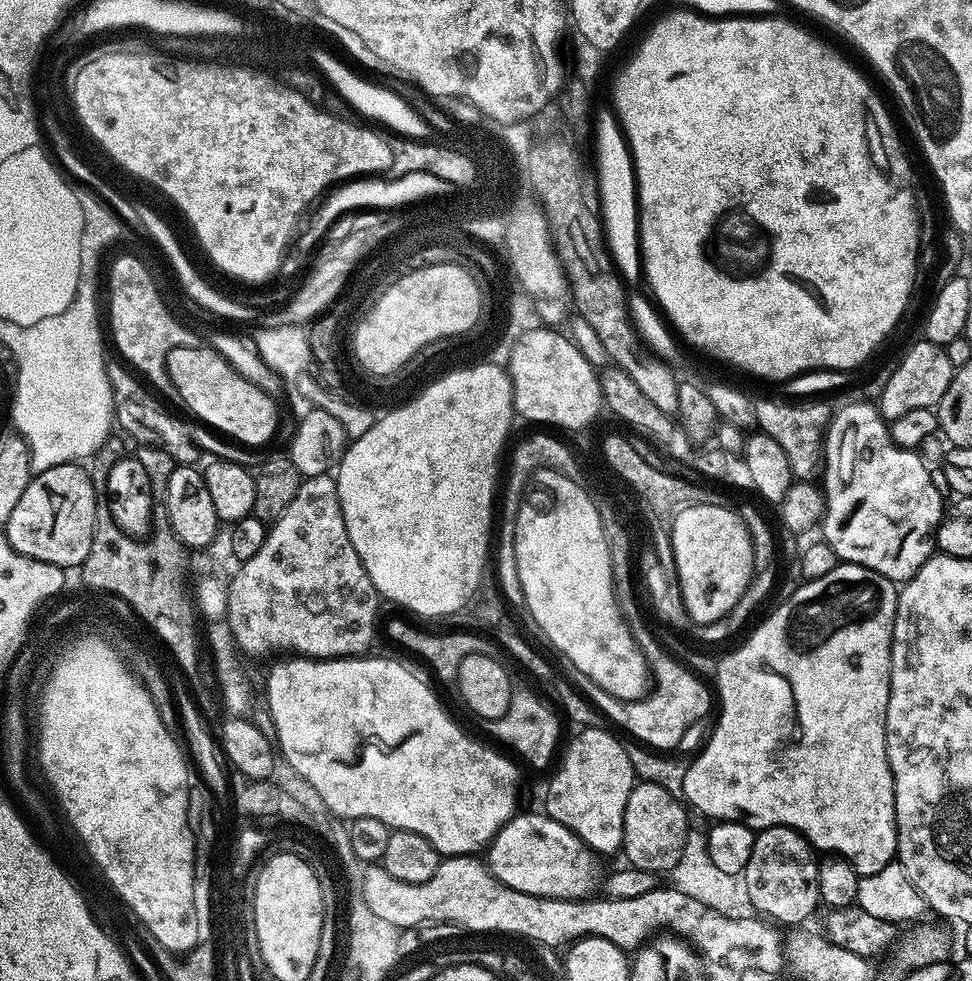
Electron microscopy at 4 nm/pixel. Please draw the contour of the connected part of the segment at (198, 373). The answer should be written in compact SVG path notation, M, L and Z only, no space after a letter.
M197 346L194 348L175 348L168 355L168 377L172 379L172 387L175 395L184 399L184 404L197 416L197 421L203 422L209 429L217 428L225 432L233 441L244 446L261 446L276 432L276 406L277 401L268 397L258 386L251 384L242 374L238 373L222 357L209 346Z

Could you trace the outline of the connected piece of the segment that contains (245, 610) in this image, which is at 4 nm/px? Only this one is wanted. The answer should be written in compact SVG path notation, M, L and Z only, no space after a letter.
M325 474L322 476L309 476L301 479L300 489L298 494L294 494L294 502L290 502L290 506L286 506L286 510L279 516L277 520L271 521L270 527L268 528L268 537L266 542L262 542L262 550L258 550L258 554L254 554L254 558L243 561L239 565L240 569L236 572L236 577L230 580L228 584L228 615L226 617L226 624L232 627L232 636L236 639L235 647L239 649L241 653L249 652L252 656L264 656L267 652L276 652L281 648L281 653L284 654L295 654L300 658L311 658L313 660L335 660L337 658L360 658L369 651L368 648L372 644L372 639L376 636L376 615L380 612L380 604L382 605L382 597L377 592L374 582L370 582L370 574L366 574L366 570L362 566L362 558L358 558L358 550L354 550L354 542L350 542L350 534L346 534L346 522L342 518L342 510L340 509L340 499L336 493L336 482L331 475Z

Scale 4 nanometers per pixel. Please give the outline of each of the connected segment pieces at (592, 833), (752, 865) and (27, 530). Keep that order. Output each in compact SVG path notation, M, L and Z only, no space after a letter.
M584 728L559 757L560 769L548 784L543 811L554 822L566 826L597 854L621 851L624 843L626 802L638 782L636 771L626 758L621 741L616 741L604 728Z
M774 826L773 828L761 828L755 833L753 838L753 850L750 853L749 861L746 862L746 866L743 870L743 877L746 882L747 893L750 894L750 902L756 907L757 913L761 917L767 918L769 921L775 922L777 925L783 926L782 924L796 924L792 926L800 926L803 920L808 920L812 916L812 911L818 908L820 904L820 895L818 894L818 870L820 869L818 863L817 853L814 851L811 844L800 835L799 832L795 832L792 828L786 826Z
M76 462L49 463L48 468L41 472L39 469L28 481L6 525L10 546L18 554L65 570L76 570L83 565L94 538L98 501L87 470L80 466Z

